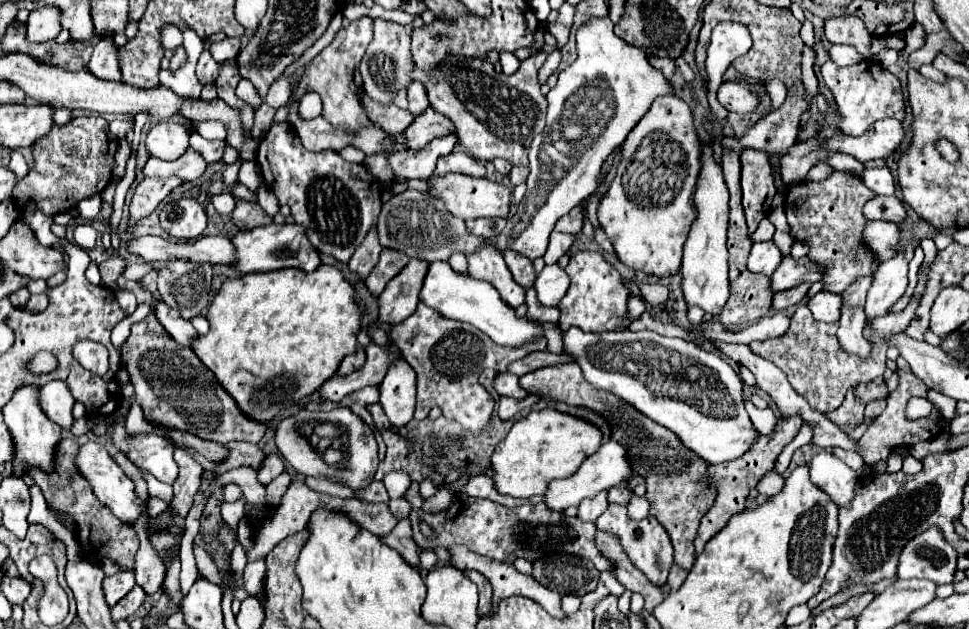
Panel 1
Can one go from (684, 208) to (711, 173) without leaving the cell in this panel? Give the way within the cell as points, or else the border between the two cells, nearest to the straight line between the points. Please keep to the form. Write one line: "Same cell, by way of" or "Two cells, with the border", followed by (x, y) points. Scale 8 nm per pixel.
Two cells, with the border (681, 272), (684, 243), (688, 240), (691, 226), (697, 217), (693, 196), (702, 172), (703, 148), (706, 145)

